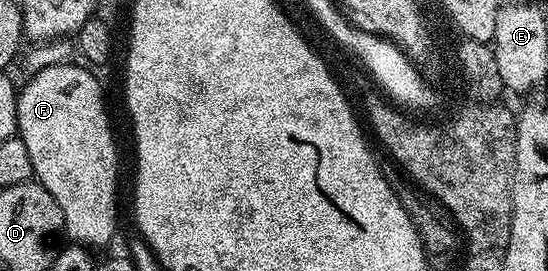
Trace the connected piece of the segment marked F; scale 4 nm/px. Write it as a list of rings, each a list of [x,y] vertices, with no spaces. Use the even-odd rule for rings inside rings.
[[[75,62],[49,65],[34,72],[31,80],[18,88],[17,135],[29,149],[34,178],[61,209],[66,238],[92,248],[103,247],[115,235],[119,151],[115,148],[103,87],[90,66]]]

